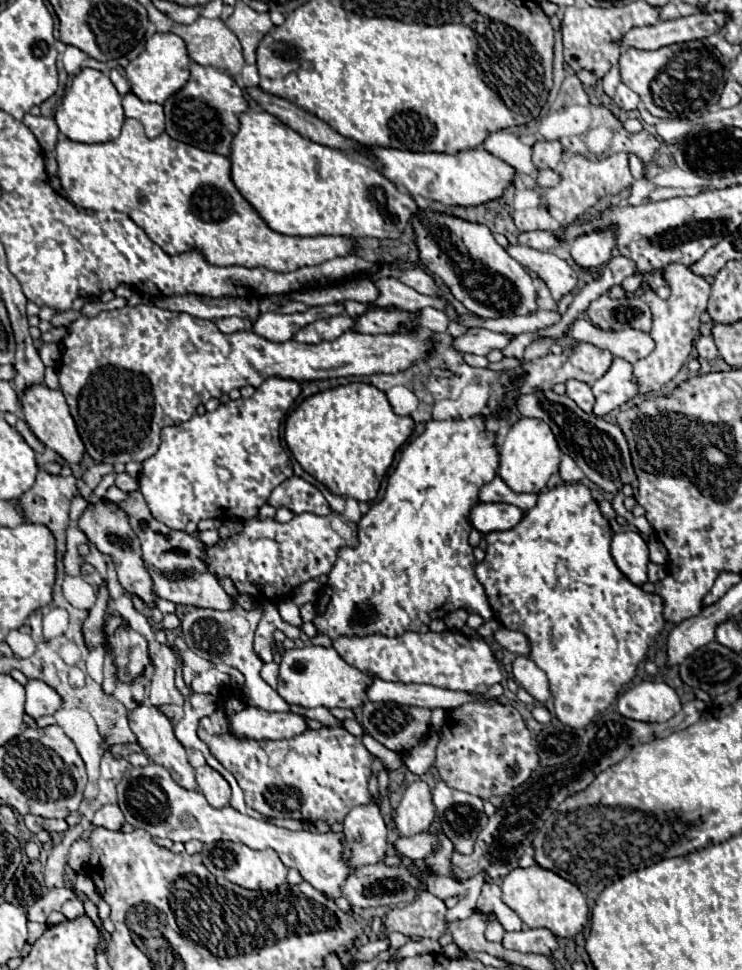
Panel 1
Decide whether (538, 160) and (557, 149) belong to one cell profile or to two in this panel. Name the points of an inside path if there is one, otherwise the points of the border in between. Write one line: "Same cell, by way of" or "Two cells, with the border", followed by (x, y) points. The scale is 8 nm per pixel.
Same cell, by way of (542, 154)

